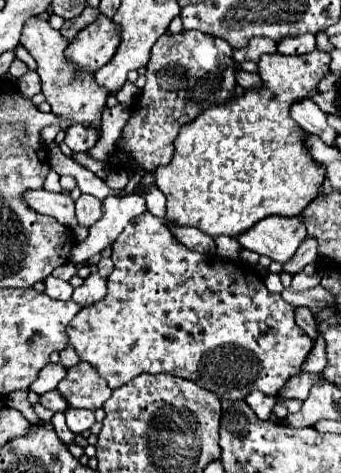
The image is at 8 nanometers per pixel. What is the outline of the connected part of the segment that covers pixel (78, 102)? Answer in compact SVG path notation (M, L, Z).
M28 19L28 23L24 25L24 31L22 31L22 41L20 41L28 51L30 55L36 59L38 63L38 75L40 75L40 81L42 81L42 93L46 97L46 101L52 105L52 113L56 113L62 123L60 125L52 125L52 127L44 127L40 137L42 141L48 145L54 141L52 133L56 129L56 133L60 129L66 129L74 123L92 123L96 127L100 127L100 115L102 115L102 109L106 105L106 97L108 97L108 91L106 89L100 89L100 85L96 85L94 77L84 77L84 81L72 81L70 73L68 73L68 65L64 65L64 49L66 49L66 39L54 31L50 27L48 21L38 21L38 19Z

